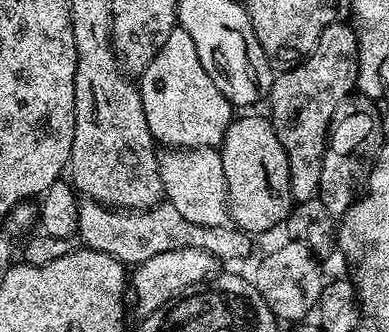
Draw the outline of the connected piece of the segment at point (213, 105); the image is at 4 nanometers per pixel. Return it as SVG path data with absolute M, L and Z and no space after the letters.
M177 26L169 38L165 38L165 46L157 50L157 58L149 62L137 83L145 106L145 122L149 122L149 130L160 145L213 149L222 145L233 119L233 106L225 94L217 90L205 66L201 66L197 46L193 46L193 38L189 38L183 28Z

